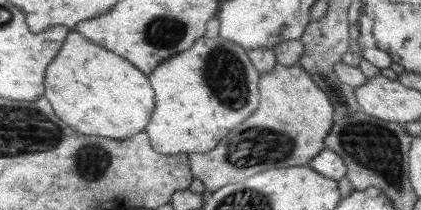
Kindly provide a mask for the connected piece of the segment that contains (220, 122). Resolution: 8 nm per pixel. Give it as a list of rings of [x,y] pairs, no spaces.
[[[220,35],[214,38],[201,37],[194,43],[194,49],[163,62],[150,75],[150,81],[157,94],[157,108],[154,110],[154,116],[146,133],[150,133],[154,149],[166,155],[212,151],[222,141],[222,137],[226,137],[234,127],[244,123],[250,115],[254,115],[254,111],[260,105],[258,85],[261,74],[253,65],[246,49]]]

